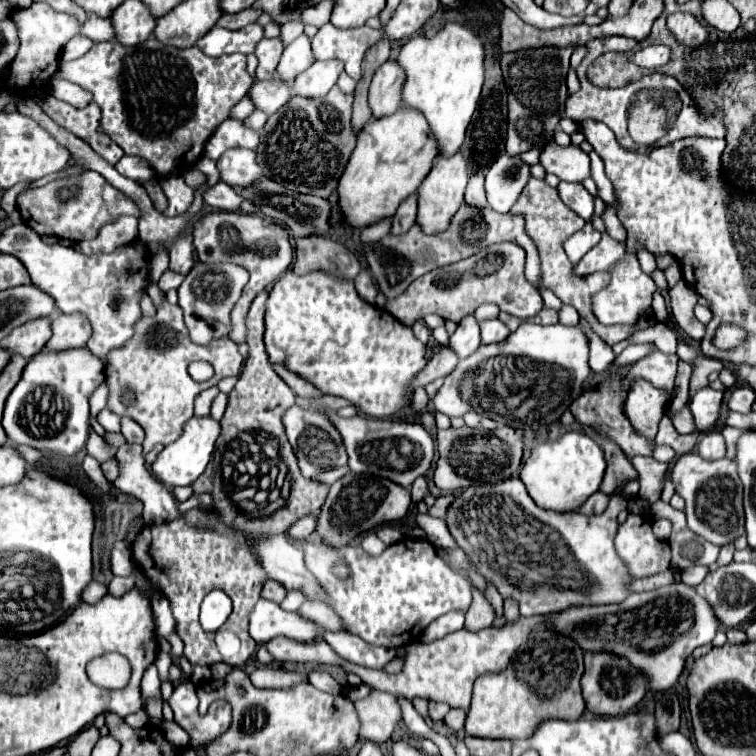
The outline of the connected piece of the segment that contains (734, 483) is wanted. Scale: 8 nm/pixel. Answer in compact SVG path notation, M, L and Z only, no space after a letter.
M698 452L684 454L670 470L670 480L676 492L686 500L688 528L698 536L710 540L716 546L734 542L744 534L744 508L742 508L742 484L736 472L736 462L722 458L708 462Z

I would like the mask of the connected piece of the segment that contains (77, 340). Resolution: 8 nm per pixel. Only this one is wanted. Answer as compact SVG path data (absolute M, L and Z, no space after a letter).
M80 312L74 314L58 314L52 320L52 338L48 340L48 350L70 350L70 348L84 348L88 338L92 336L90 320L84 318Z

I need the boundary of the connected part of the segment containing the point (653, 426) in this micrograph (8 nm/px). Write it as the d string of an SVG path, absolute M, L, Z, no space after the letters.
M636 380L636 384L630 386L624 412L632 428L636 428L636 432L640 432L640 436L644 436L646 440L654 442L658 422L666 414L668 400L670 398L664 396L660 388L652 388L652 384L648 384L646 380Z

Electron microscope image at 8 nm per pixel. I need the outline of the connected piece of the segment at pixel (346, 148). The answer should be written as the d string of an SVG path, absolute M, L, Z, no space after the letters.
M334 86L324 100L292 96L280 112L272 114L260 132L256 160L270 180L284 184L300 194L330 198L354 150L356 134L350 126L352 96Z

